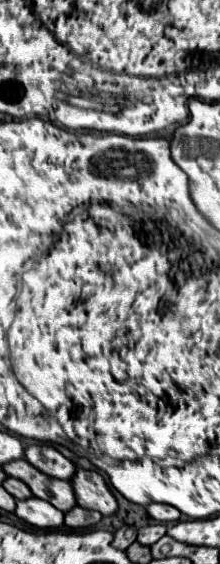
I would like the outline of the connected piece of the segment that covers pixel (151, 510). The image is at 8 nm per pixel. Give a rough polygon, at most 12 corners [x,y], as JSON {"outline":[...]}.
{"outline":[[149,504],[147,514],[157,522],[177,522],[173,506]]}

